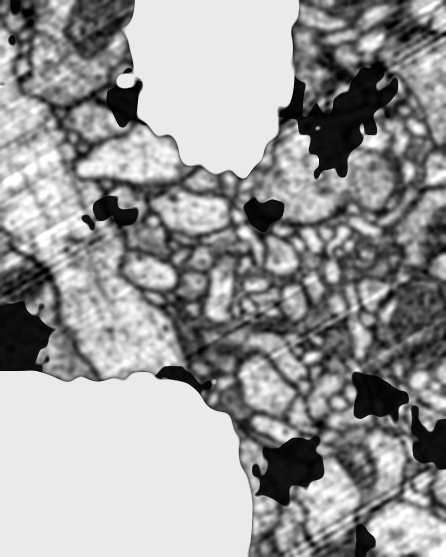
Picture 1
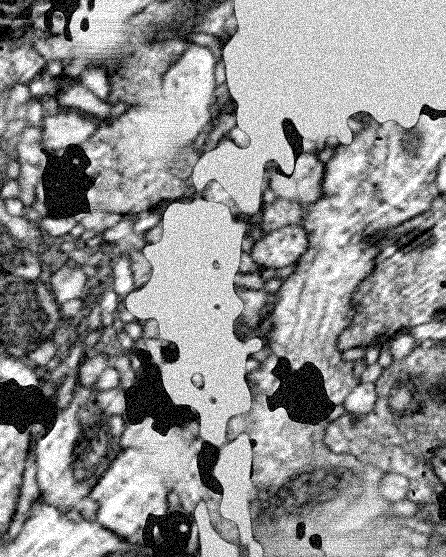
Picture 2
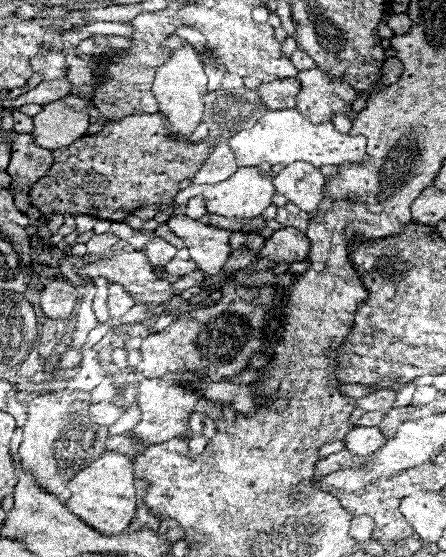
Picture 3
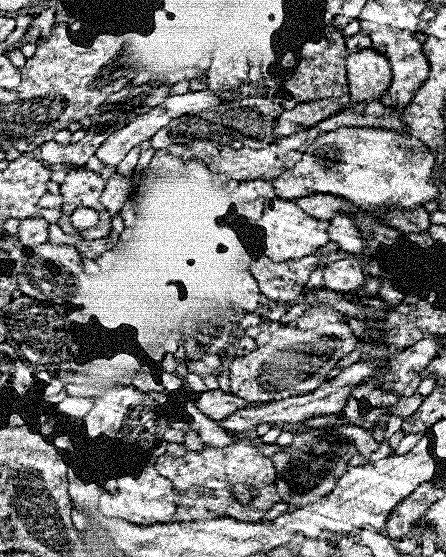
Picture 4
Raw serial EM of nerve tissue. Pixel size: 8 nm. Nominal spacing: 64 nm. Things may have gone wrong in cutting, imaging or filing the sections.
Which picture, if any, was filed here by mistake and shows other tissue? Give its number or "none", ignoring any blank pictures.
none

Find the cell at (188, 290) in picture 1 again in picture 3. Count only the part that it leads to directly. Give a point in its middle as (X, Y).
(244, 260)

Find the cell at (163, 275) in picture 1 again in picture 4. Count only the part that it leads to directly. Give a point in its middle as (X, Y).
(343, 276)

